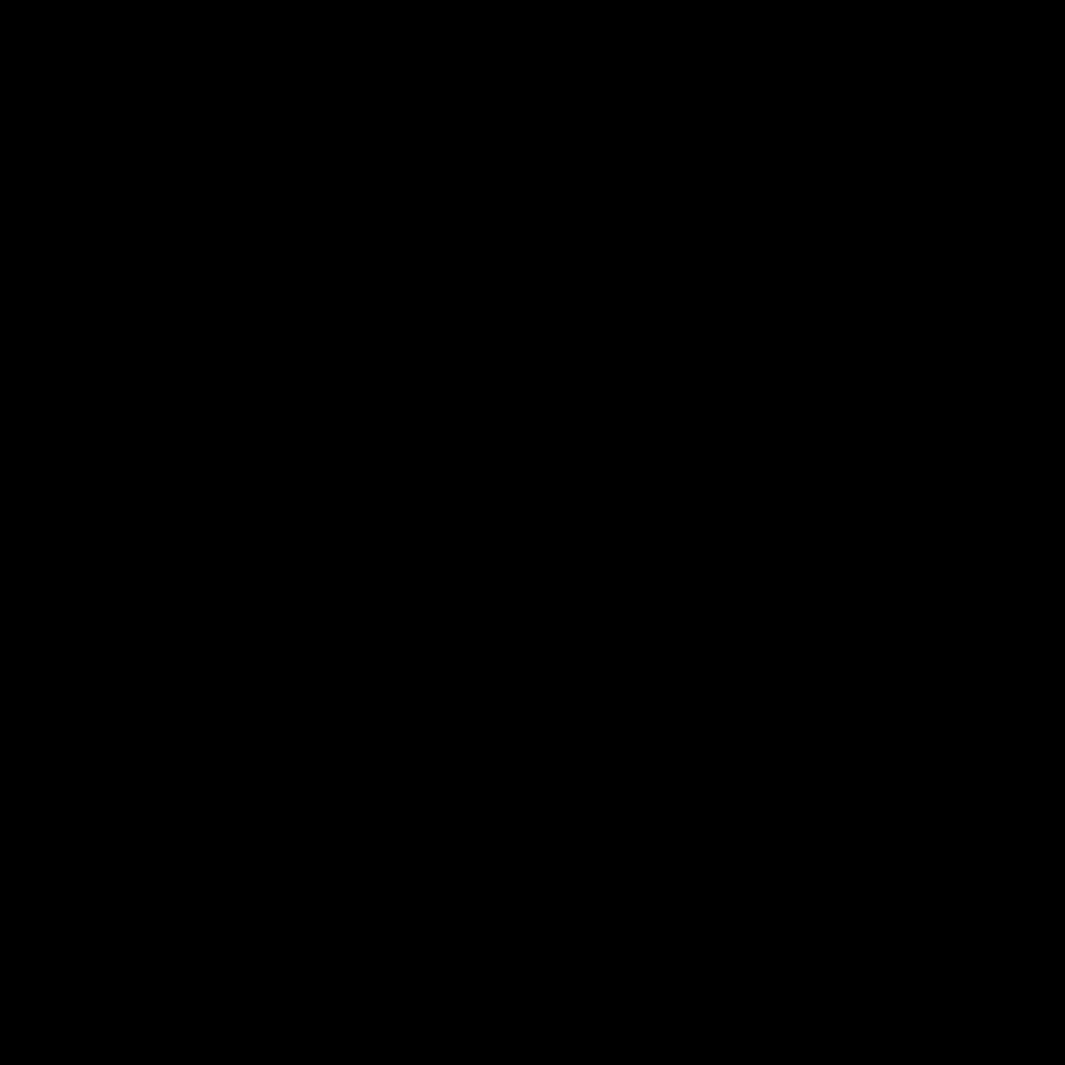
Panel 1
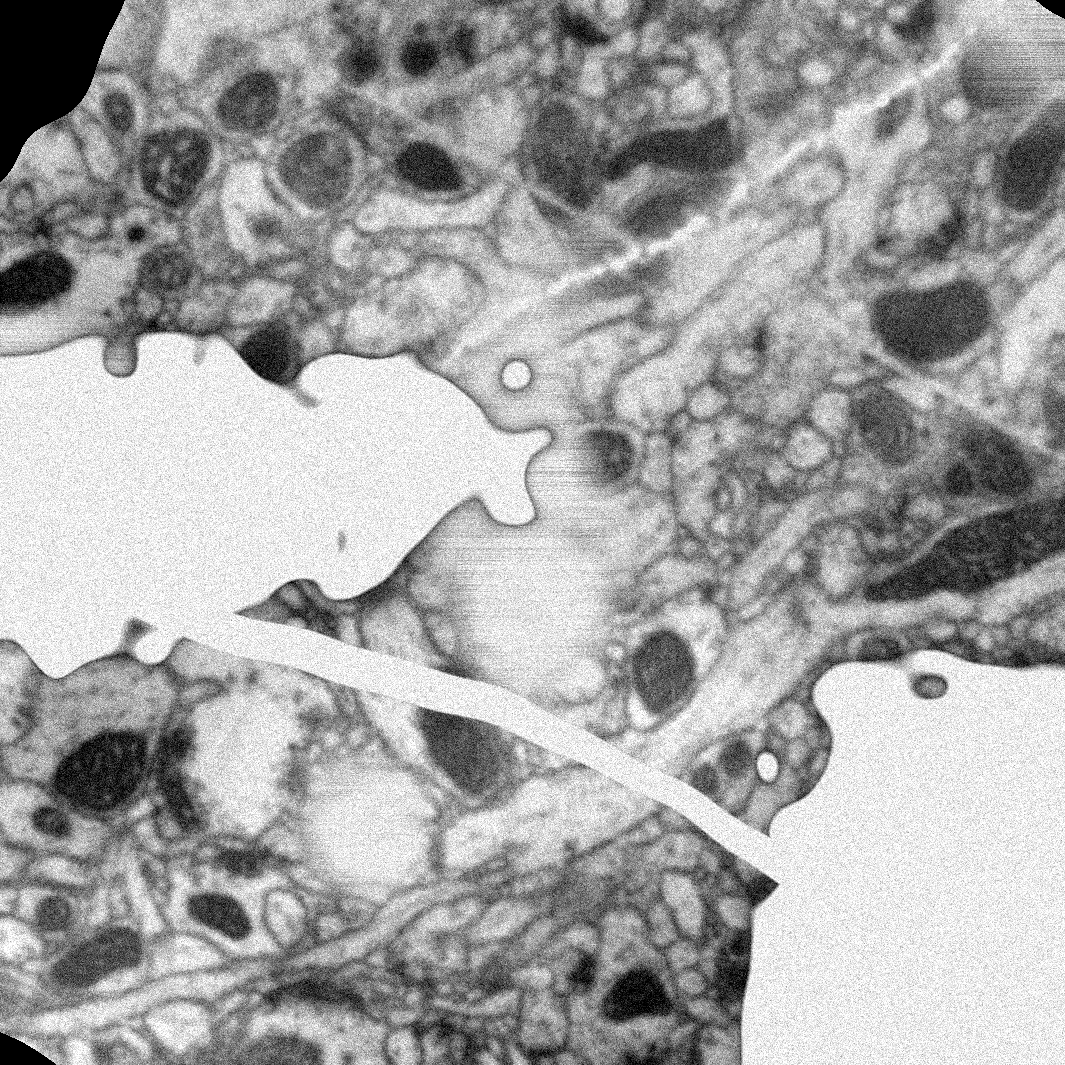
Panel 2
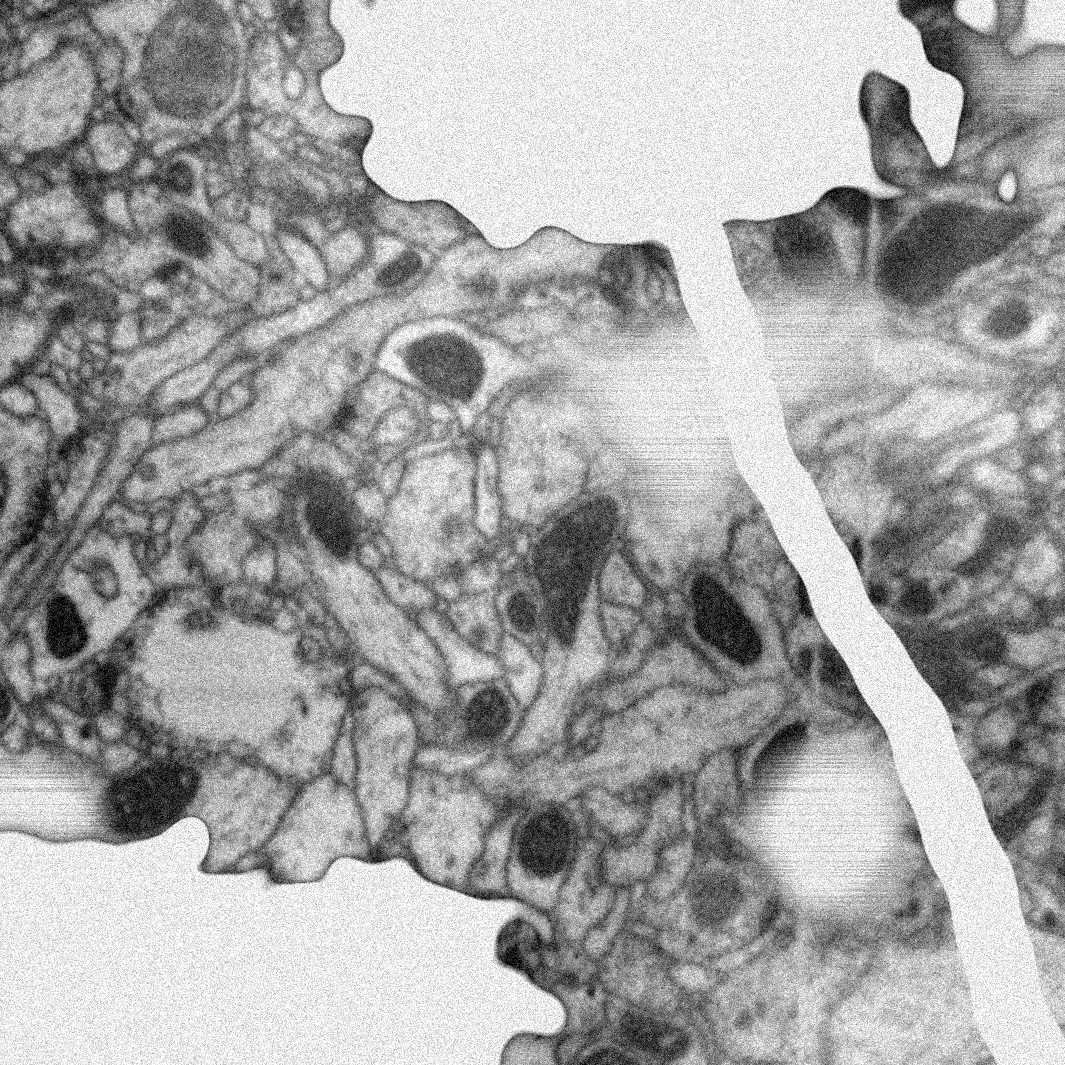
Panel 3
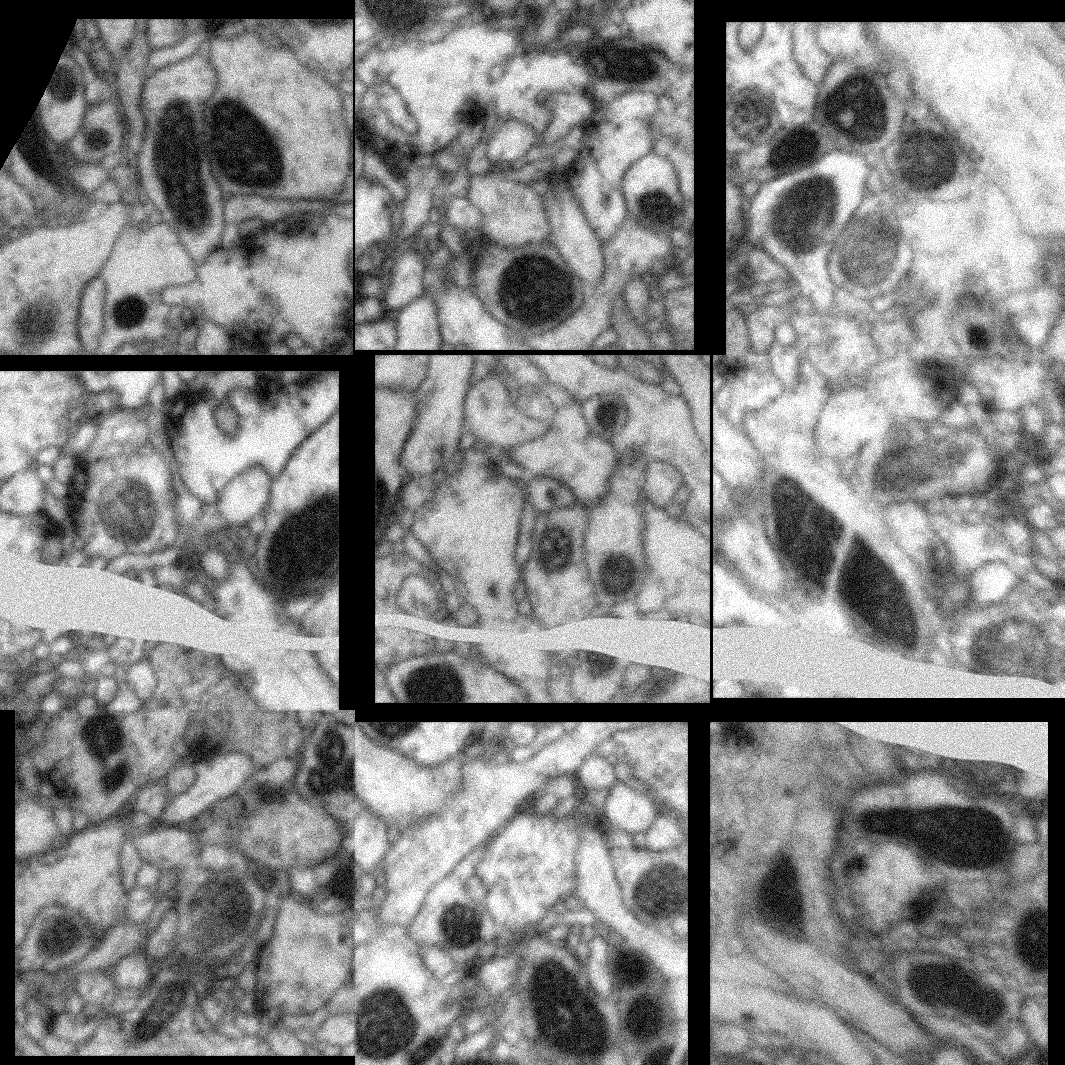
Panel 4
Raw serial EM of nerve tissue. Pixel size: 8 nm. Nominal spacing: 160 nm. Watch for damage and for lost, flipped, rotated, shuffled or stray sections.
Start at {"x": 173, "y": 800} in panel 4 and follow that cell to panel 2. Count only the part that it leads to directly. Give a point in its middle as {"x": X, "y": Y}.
{"x": 680, "y": 895}

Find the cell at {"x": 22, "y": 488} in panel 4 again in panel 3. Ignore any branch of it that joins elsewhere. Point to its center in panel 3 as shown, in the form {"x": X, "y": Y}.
{"x": 16, "y": 401}

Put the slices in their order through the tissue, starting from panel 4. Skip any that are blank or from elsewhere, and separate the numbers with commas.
4, 2, 3

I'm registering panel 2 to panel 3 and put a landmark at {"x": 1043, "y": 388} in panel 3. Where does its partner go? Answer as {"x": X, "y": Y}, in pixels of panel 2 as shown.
{"x": 876, "y": 165}

